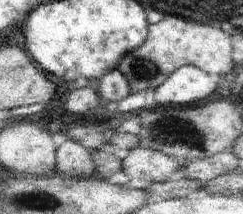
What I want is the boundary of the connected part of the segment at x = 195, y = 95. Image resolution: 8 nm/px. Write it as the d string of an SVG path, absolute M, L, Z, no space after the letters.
M182 65L172 73L172 78L164 86L156 88L154 98L156 106L179 107L200 103L218 88L216 80L200 67Z

